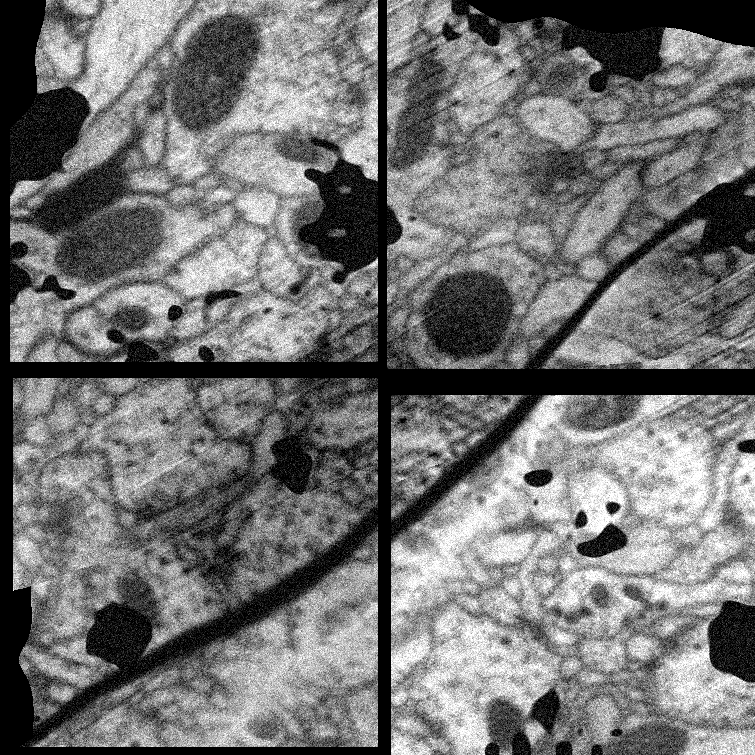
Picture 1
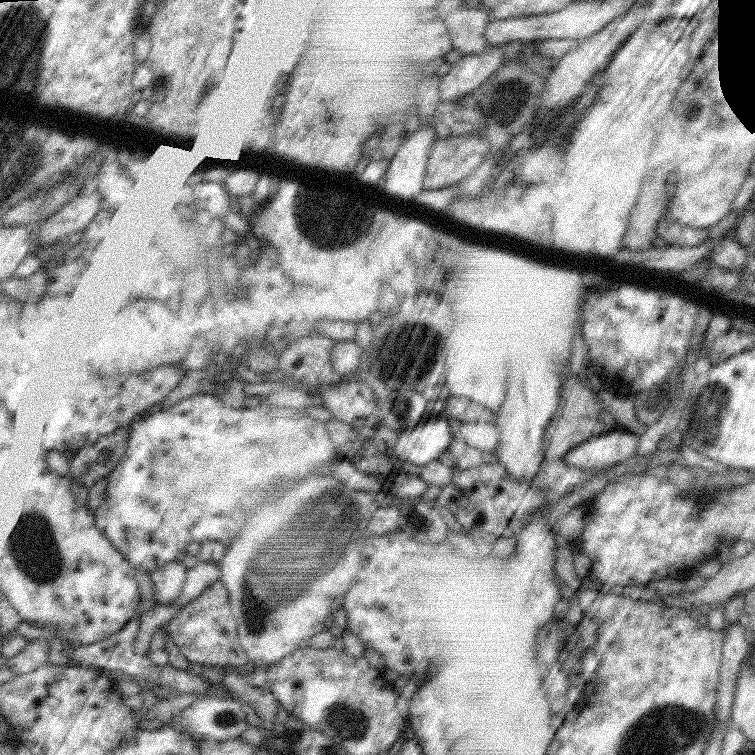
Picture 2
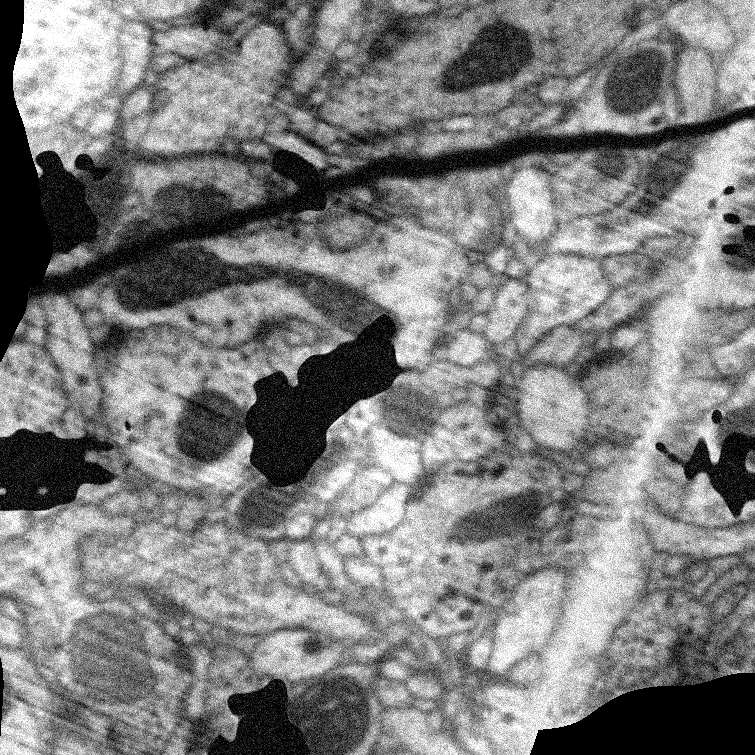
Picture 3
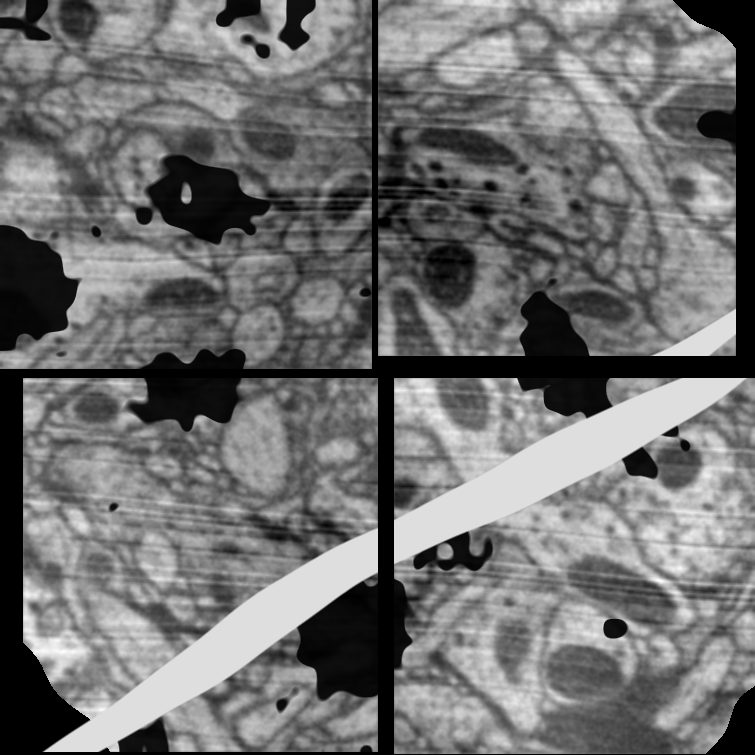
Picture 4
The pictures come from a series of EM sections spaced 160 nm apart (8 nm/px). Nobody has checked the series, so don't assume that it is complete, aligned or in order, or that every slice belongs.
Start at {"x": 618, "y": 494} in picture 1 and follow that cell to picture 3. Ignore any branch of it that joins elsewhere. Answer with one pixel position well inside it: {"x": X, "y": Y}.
{"x": 563, "y": 289}

